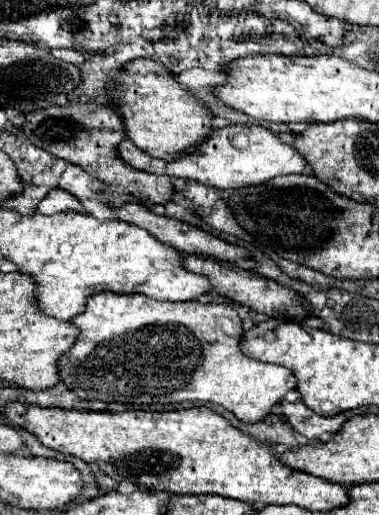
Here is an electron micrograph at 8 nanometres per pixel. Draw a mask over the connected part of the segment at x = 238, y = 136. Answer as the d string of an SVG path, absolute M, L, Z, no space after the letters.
M234 124L234 126L226 126L226 128L214 128L208 134L208 138L194 152L188 152L186 156L180 156L172 162L152 158L150 154L134 148L134 144L130 144L130 140L122 140L116 146L116 150L118 150L118 156L122 156L122 160L136 170L178 176L178 178L194 180L194 182L214 186L220 190L262 184L262 182L272 180L274 176L282 176L282 174L308 172L308 164L302 160L302 156L298 156L298 152L294 152L294 148L290 144L280 142L270 130L264 130L260 126Z

